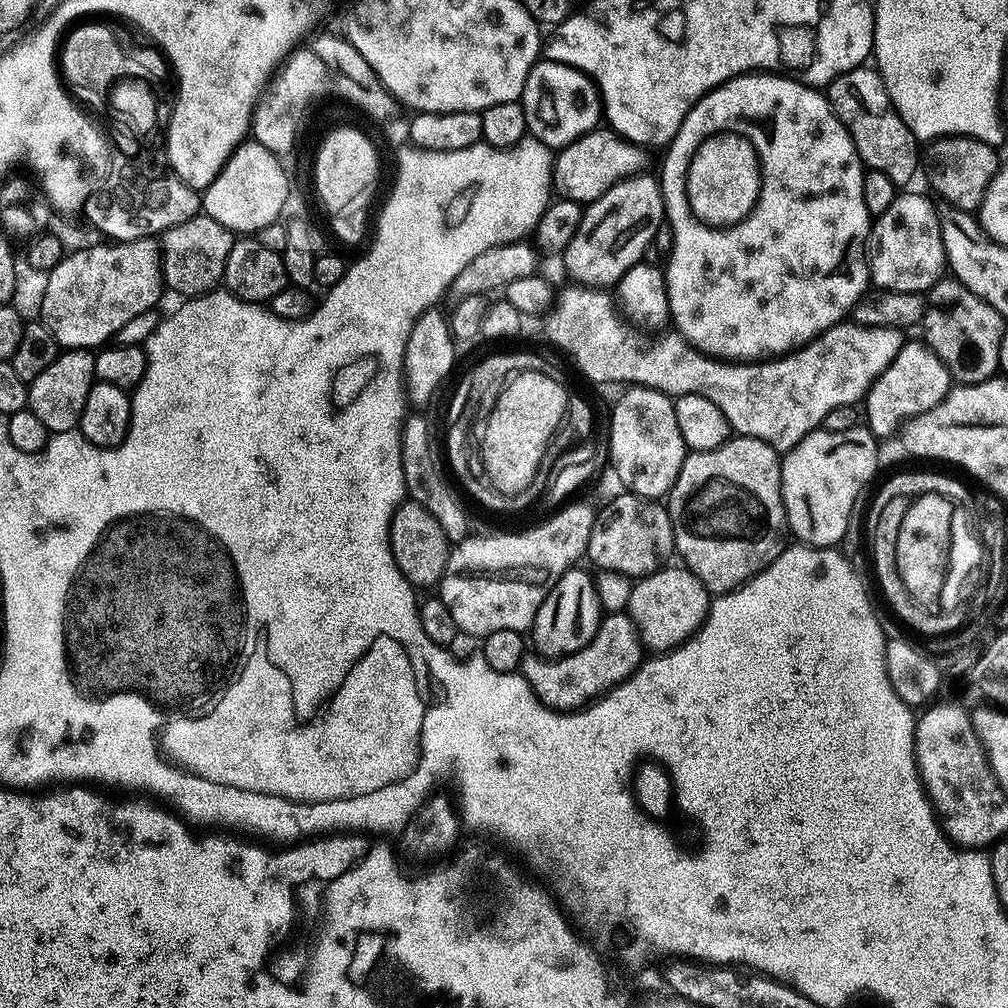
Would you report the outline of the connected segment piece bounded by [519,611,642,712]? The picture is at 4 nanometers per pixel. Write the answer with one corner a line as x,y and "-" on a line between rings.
627,611
607,613
600,621
596,636
582,650
569,656
545,658
539,654
525,655
519,671
533,696
549,710
575,712
597,698
620,687
642,663
640,635

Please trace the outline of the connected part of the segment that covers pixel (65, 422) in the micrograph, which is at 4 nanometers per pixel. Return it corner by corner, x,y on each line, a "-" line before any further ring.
65,349
42,374
29,381
27,409
41,419
50,434
71,432
79,425
86,397
96,380
95,361
95,353
89,349

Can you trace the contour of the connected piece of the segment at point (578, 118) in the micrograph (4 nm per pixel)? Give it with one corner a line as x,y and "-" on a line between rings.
547,58
541,59
532,67
526,78
522,97
528,132
533,141
546,145
549,150
559,150
573,144
577,138
584,136
597,127
602,120
602,105
596,85
584,73
565,64
559,64

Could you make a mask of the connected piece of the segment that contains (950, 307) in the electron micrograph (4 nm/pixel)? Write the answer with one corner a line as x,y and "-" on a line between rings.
955,278
937,280
934,287
928,289
926,296
929,301
948,300
945,304
938,305
937,308
929,307
925,311
922,328
925,328
923,339
935,356
948,368
948,374
953,381
960,384
977,384
983,380
993,379
1000,367
1000,343
1006,334
1005,317
1000,316
998,310
994,310
994,306
982,302
978,294
966,290
966,286
962,286
962,282

